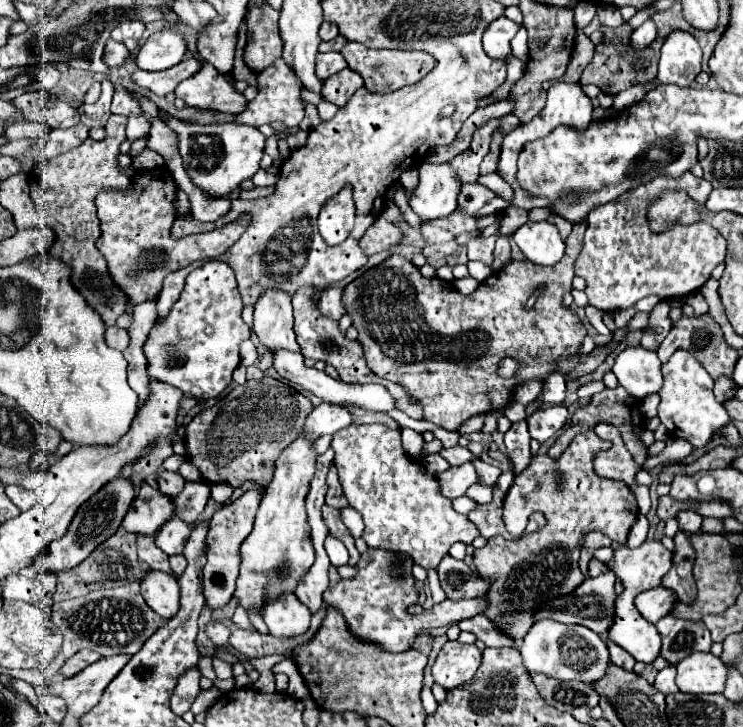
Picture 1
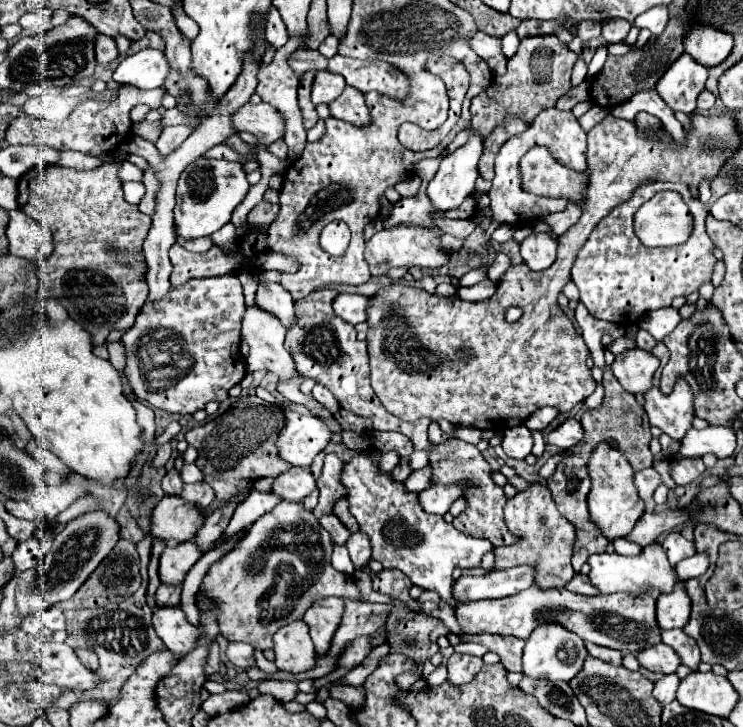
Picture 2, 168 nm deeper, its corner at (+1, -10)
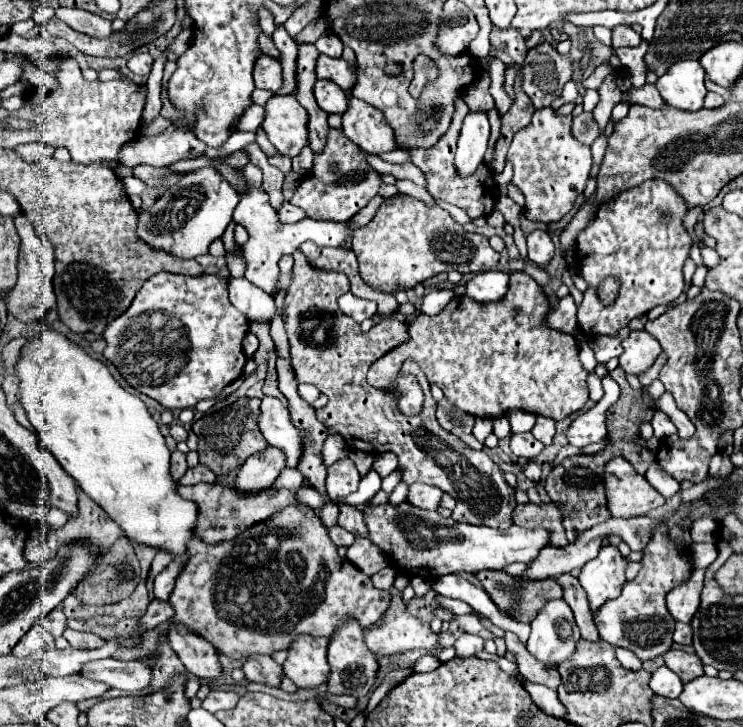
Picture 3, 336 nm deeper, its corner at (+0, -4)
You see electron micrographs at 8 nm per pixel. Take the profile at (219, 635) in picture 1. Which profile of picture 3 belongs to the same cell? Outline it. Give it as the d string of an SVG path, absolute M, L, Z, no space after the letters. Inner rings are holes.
M251 656L245 666L243 666L245 678L249 682L259 682L259 684L269 684L273 688L281 686L283 678L283 666L277 664L271 656Z

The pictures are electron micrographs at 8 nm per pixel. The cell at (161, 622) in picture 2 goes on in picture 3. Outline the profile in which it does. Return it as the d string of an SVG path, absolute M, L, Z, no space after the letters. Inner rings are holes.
M171 628L167 640L189 674L209 682L221 678L223 670L219 664L219 656L207 640L187 632L187 628Z

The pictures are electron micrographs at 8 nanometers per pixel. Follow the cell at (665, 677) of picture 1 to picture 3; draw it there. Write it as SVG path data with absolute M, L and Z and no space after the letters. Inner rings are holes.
M661 666L651 676L651 690L665 698L677 698L683 692L683 682L667 666Z

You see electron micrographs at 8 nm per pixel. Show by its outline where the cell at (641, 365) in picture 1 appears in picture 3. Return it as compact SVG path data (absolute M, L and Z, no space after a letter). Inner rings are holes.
M633 330L623 342L623 354L619 356L619 366L627 374L645 372L659 356L661 346L647 330Z

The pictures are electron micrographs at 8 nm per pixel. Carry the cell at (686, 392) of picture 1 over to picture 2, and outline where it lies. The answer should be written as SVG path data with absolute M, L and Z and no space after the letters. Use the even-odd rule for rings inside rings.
M678 378L670 394L662 394L660 388L654 388L648 390L644 398L644 410L650 418L650 424L680 442L692 428L692 422L696 418L694 392L690 390L690 384L684 378Z

